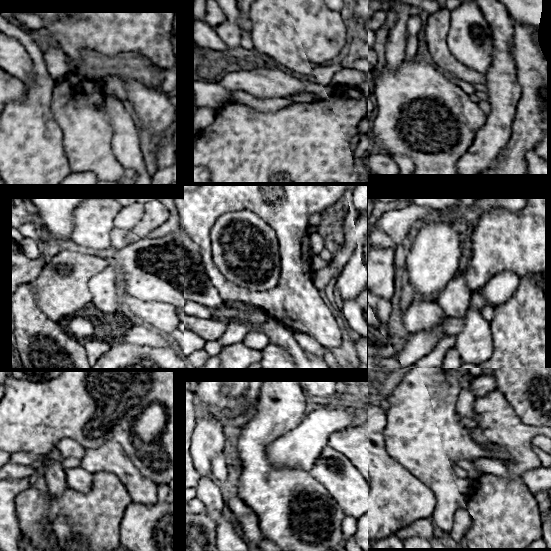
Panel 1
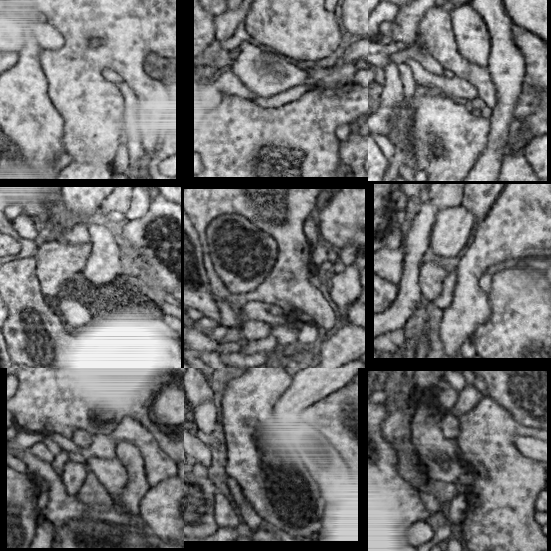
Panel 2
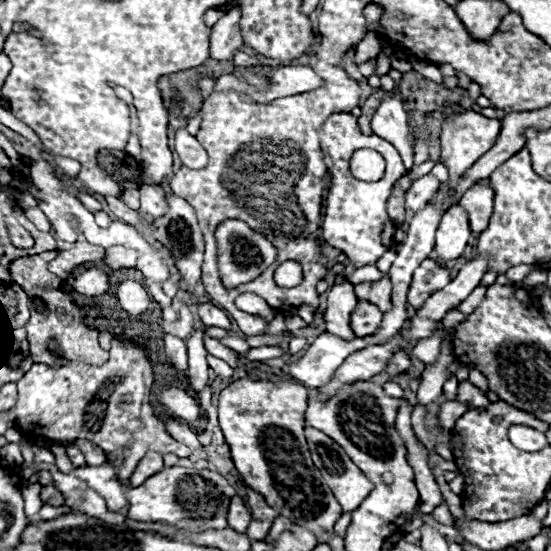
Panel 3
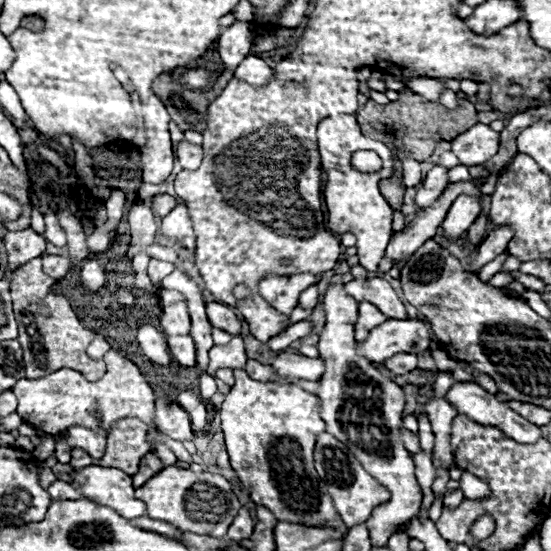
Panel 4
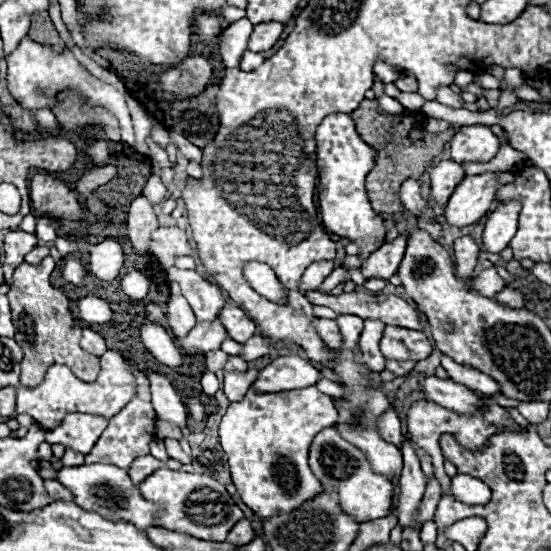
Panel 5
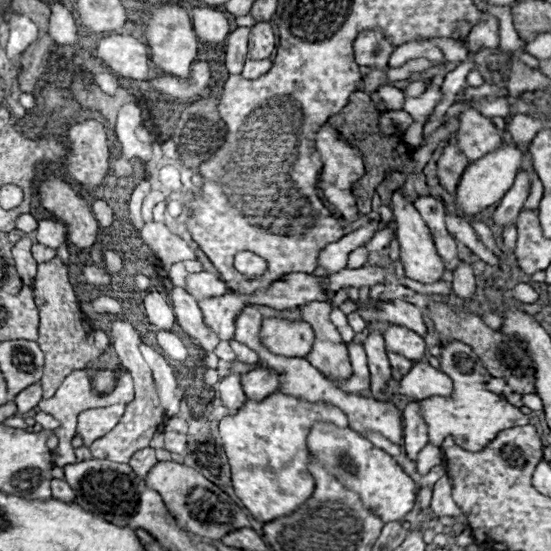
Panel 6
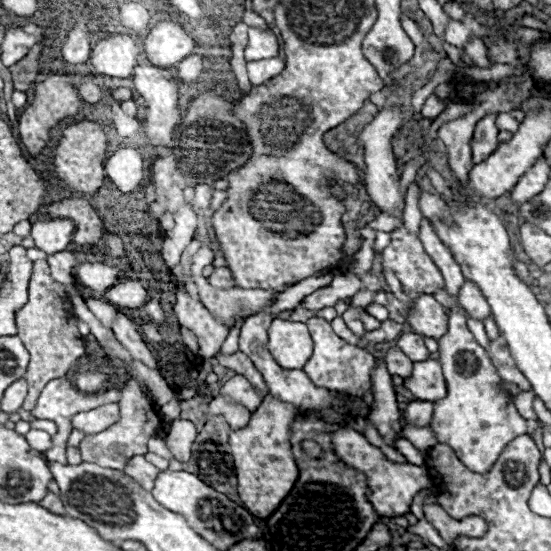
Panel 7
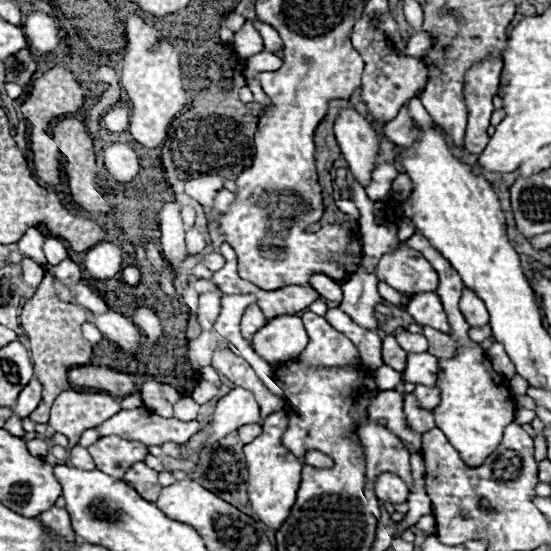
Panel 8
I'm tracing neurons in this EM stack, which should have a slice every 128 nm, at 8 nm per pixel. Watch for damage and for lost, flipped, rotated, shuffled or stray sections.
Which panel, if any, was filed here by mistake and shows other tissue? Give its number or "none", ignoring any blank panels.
none

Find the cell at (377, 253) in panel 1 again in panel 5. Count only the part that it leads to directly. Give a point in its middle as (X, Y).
(392, 311)

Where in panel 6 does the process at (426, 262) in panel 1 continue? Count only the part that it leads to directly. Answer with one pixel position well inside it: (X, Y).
(484, 183)

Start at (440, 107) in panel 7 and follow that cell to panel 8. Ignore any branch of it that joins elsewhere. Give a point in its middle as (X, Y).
(454, 206)

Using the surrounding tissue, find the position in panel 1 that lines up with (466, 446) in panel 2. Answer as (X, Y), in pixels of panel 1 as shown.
(468, 436)

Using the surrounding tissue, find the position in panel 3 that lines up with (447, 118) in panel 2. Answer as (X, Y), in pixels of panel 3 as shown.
(451, 116)

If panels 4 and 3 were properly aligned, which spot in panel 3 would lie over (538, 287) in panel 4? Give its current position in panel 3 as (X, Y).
(539, 291)

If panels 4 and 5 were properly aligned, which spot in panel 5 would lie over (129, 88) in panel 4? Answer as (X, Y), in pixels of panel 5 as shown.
(126, 89)

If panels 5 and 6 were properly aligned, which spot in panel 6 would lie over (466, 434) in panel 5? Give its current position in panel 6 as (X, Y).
(466, 426)

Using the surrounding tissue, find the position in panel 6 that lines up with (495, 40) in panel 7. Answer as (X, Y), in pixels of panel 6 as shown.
(489, 26)

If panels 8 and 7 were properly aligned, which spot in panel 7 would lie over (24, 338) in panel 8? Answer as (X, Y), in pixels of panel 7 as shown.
(17, 329)

